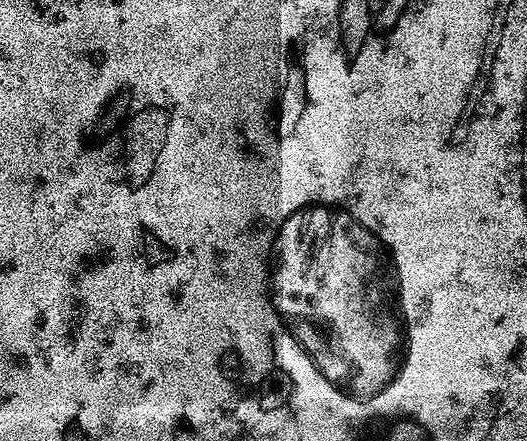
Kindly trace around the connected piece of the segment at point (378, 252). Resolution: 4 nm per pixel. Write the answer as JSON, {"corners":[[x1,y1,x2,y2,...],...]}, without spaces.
{"corners":[[302,201,298,209,290,209,274,225,274,237,266,245,266,257,262,257,262,289,266,289,270,317,278,317,282,333,298,345,298,353,310,361,310,369,338,397,346,397,354,405,370,405,370,401,378,401,406,373,410,349,414,349,414,333,410,333,406,297,402,297,402,265,394,257,394,245,374,225,366,225,350,205,342,205,342,201]]}

